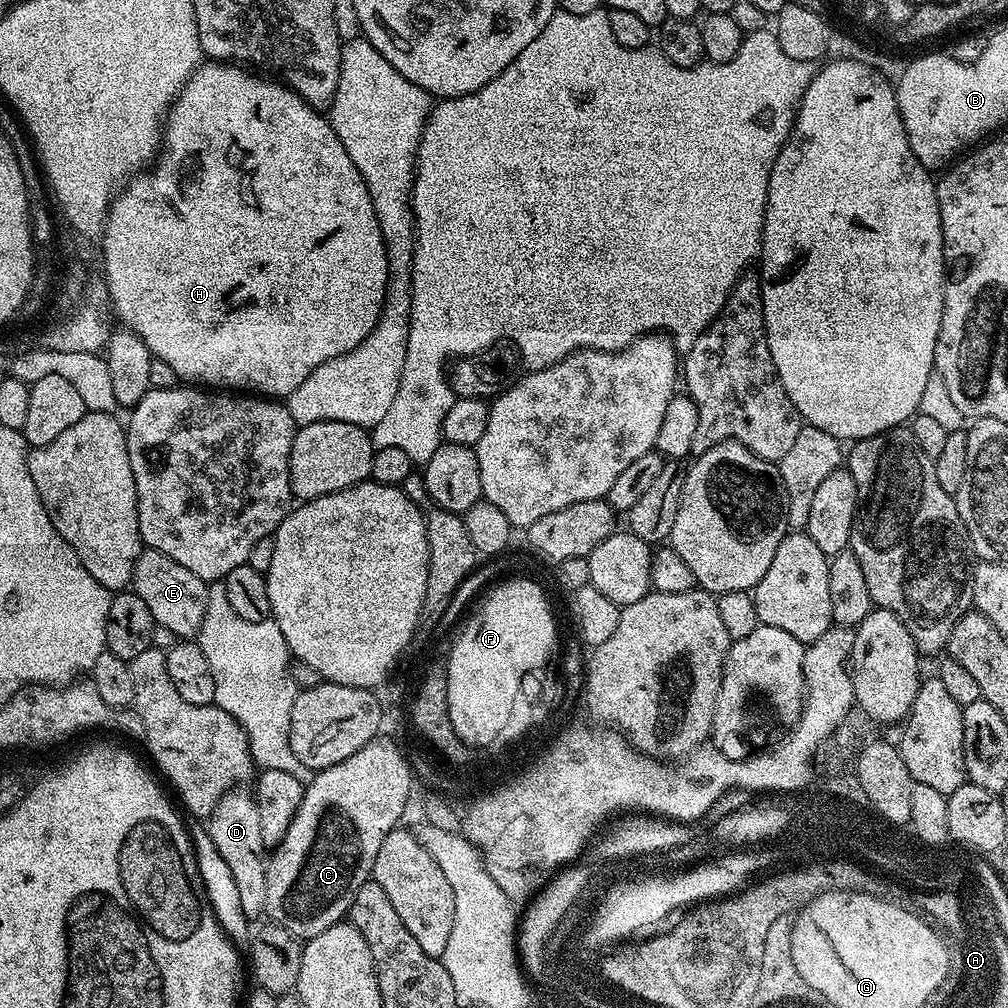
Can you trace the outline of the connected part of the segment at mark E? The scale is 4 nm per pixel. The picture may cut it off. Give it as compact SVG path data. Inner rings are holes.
M145 547L134 562L130 588L138 594L138 598L142 598L142 602L146 602L153 621L159 627L161 624L166 631L173 632L176 638L192 638L199 633L202 618L206 614L208 584L190 574L186 566L178 566L174 558L166 558L166 554Z

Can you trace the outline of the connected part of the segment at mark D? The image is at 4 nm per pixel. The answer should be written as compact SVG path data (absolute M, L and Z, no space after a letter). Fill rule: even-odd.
M229 789L215 804L215 810L208 817L207 830L220 852L220 856L229 867L239 891L242 910L246 917L262 916L266 902L266 849L262 842L262 830L259 825L258 808L255 797L242 789Z

